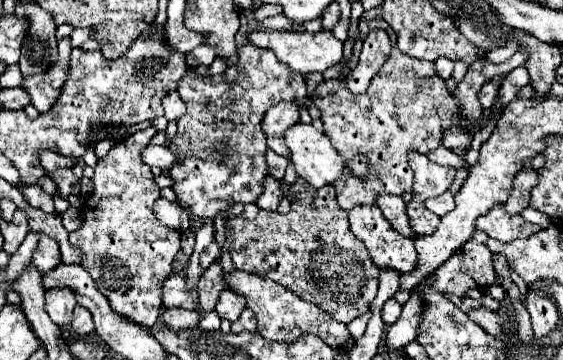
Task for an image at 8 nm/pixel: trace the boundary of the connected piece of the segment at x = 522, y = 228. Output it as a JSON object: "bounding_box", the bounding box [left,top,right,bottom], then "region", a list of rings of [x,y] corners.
{"bounding_box":[475,205,541,243],"region":[[[503,205],[493,207],[487,215],[477,219],[475,227],[479,231],[485,231],[489,237],[503,241],[503,243],[519,239],[519,237],[529,237],[541,229],[539,225],[527,223],[523,219],[523,215],[509,215]]]}

